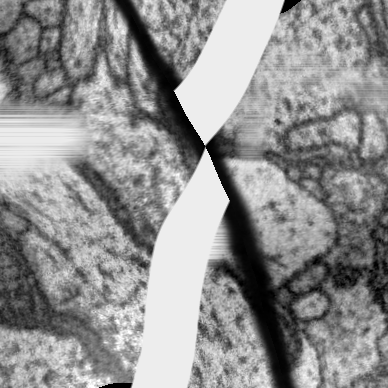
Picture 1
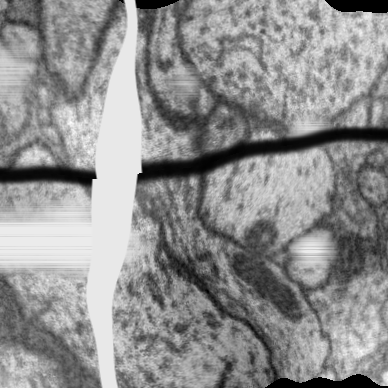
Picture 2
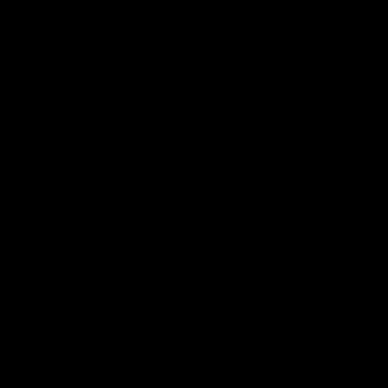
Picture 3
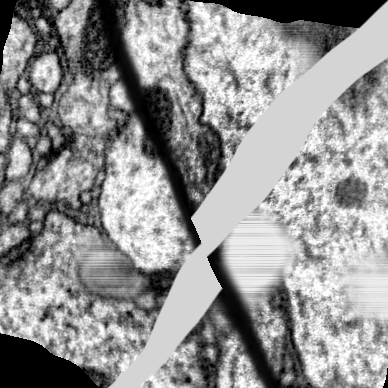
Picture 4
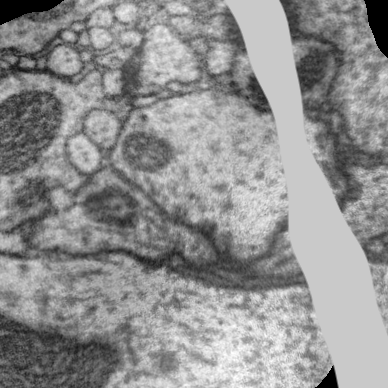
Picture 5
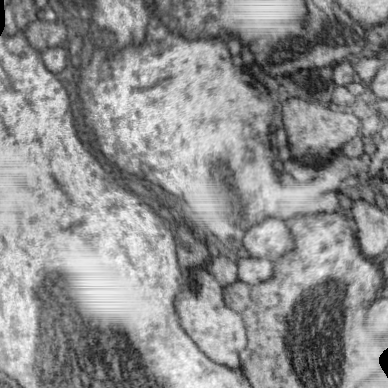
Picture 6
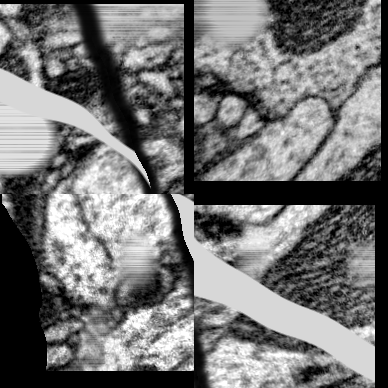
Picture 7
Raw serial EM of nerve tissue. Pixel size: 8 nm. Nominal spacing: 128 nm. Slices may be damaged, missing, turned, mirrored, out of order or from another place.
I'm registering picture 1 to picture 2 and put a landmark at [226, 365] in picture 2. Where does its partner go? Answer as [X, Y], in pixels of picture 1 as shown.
[247, 373]

